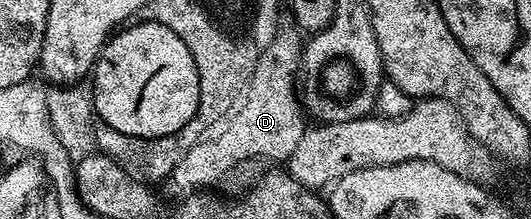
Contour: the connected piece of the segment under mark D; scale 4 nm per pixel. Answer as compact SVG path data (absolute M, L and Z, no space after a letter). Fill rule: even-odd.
M280 28L273 43L260 52L257 67L253 71L253 79L249 83L249 95L245 95L245 103L241 103L238 113L230 116L222 126L218 135L208 135L199 144L191 148L177 163L171 172L169 184L179 192L179 195L191 195L196 191L211 191L214 185L220 185L227 195L242 195L272 167L282 166L293 155L297 143L301 143L301 135L305 128L305 110L297 92L297 78L301 68L301 37L294 28Z

